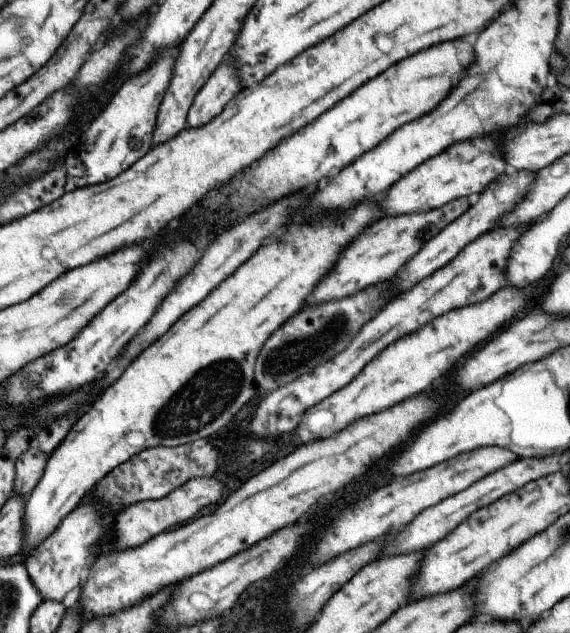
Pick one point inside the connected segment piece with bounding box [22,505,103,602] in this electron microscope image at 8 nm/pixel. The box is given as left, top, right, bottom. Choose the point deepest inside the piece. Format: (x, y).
(58, 564)

